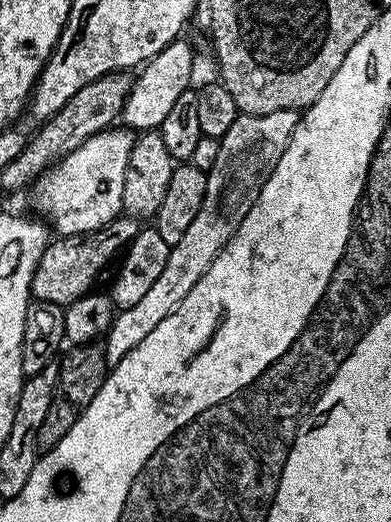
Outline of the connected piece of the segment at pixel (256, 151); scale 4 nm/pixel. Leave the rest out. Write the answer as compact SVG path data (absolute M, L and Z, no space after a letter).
M282 110L281 112L269 112L268 114L240 113L237 120L233 120L233 128L225 132L225 136L219 139L219 151L217 152L217 164L207 171L207 187L205 188L205 200L201 200L201 209L193 219L193 224L185 228L181 240L169 252L169 260L165 260L165 268L161 276L153 283L153 288L145 292L142 300L137 300L133 308L119 310L115 315L113 324L107 329L105 345L107 348L108 367L117 365L165 316L172 314L189 296L189 288L205 276L209 264L217 260L217 256L229 244L229 240L237 232L241 220L249 216L249 208L257 204L257 196L261 196L261 188L265 188L265 180L277 168L277 160L285 153L285 148L293 136L301 117L298 110Z

